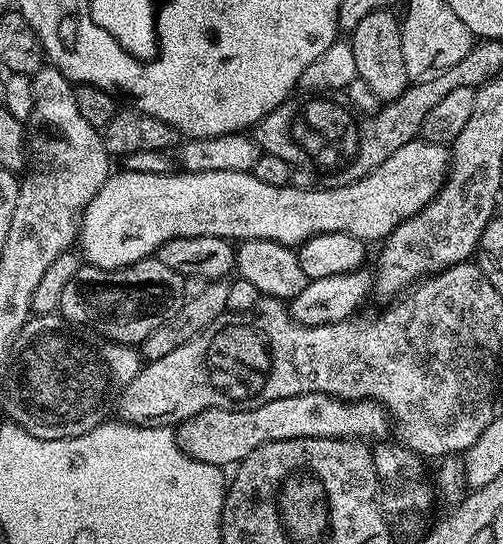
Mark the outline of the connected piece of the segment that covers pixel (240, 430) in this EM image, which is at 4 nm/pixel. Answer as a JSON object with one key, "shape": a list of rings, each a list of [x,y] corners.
{"shape":[[[307,393],[306,395],[290,395],[290,399],[274,399],[274,403],[262,403],[262,407],[253,409],[207,409],[198,411],[190,419],[181,421],[175,426],[176,442],[202,465],[218,465],[235,467],[246,460],[258,447],[266,443],[274,443],[282,439],[298,437],[351,437],[372,443],[384,439],[388,433],[390,418],[388,410],[382,408],[377,401],[340,401],[336,397],[328,397],[325,393]]]}

